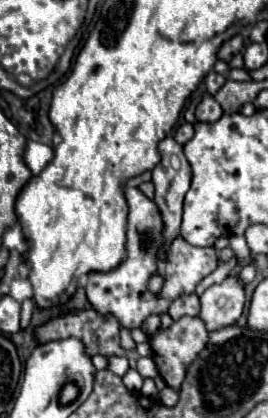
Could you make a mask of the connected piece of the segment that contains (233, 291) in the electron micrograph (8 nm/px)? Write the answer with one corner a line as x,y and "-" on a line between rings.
226,277
224,283
208,287
202,297
200,317
206,321
208,331
236,325
244,309
244,287
236,277

